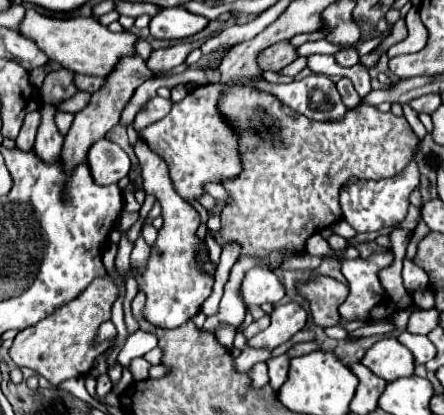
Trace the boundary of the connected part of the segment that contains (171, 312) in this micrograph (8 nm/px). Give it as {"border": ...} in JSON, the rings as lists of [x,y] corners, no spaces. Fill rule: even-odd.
{"border":[[[137,141],[135,155],[141,165],[143,189],[145,193],[151,193],[159,199],[165,223],[157,233],[147,265],[143,269],[131,267],[131,275],[135,277],[139,291],[143,291],[147,297],[145,307],[143,307],[143,319],[155,327],[175,329],[187,323],[189,319],[193,319],[201,311],[203,301],[213,291],[213,277],[209,273],[203,273],[197,261],[197,255],[199,255],[197,246],[200,240],[195,233],[201,223],[201,217],[187,201],[183,201],[177,195],[177,191],[171,185],[167,165],[163,165],[163,159],[159,155],[155,155],[143,141]]]}

